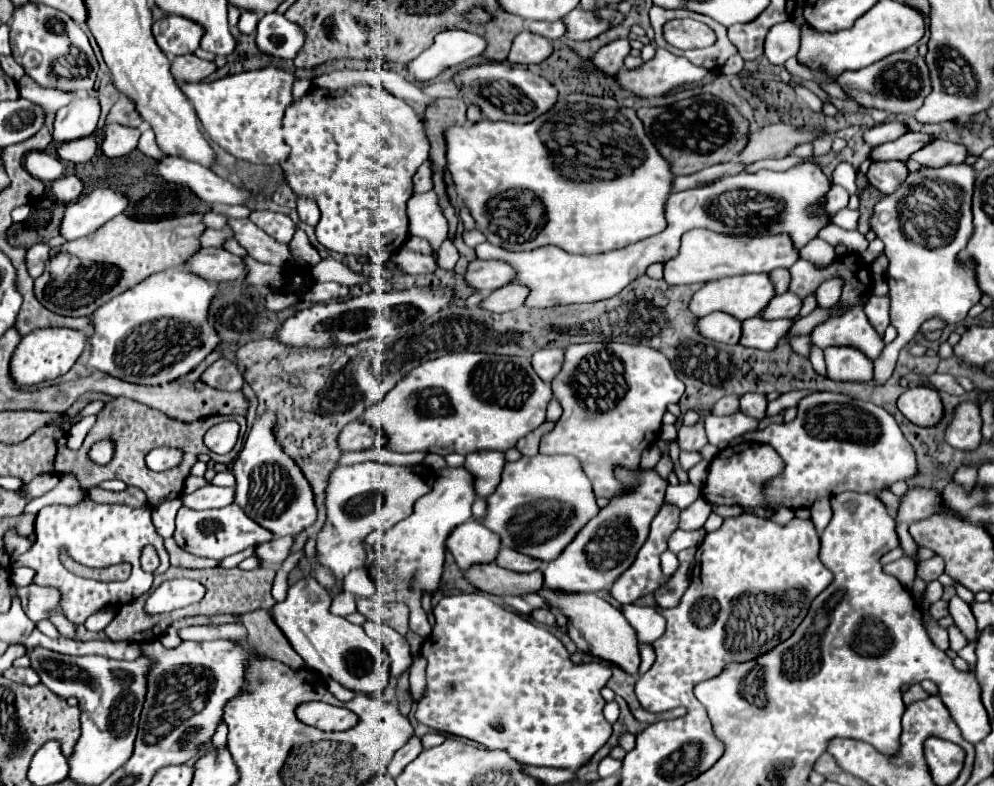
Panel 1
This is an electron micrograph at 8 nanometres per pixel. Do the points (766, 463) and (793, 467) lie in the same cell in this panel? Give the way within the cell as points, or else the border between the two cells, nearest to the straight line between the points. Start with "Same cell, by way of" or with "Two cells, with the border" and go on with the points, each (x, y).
Two cells, with the border (744, 441), (769, 444), (783, 460), (783, 468), (780, 474), (765, 481), (763, 485), (762, 494), (765, 498), (765, 504), (756, 507), (744, 507)

